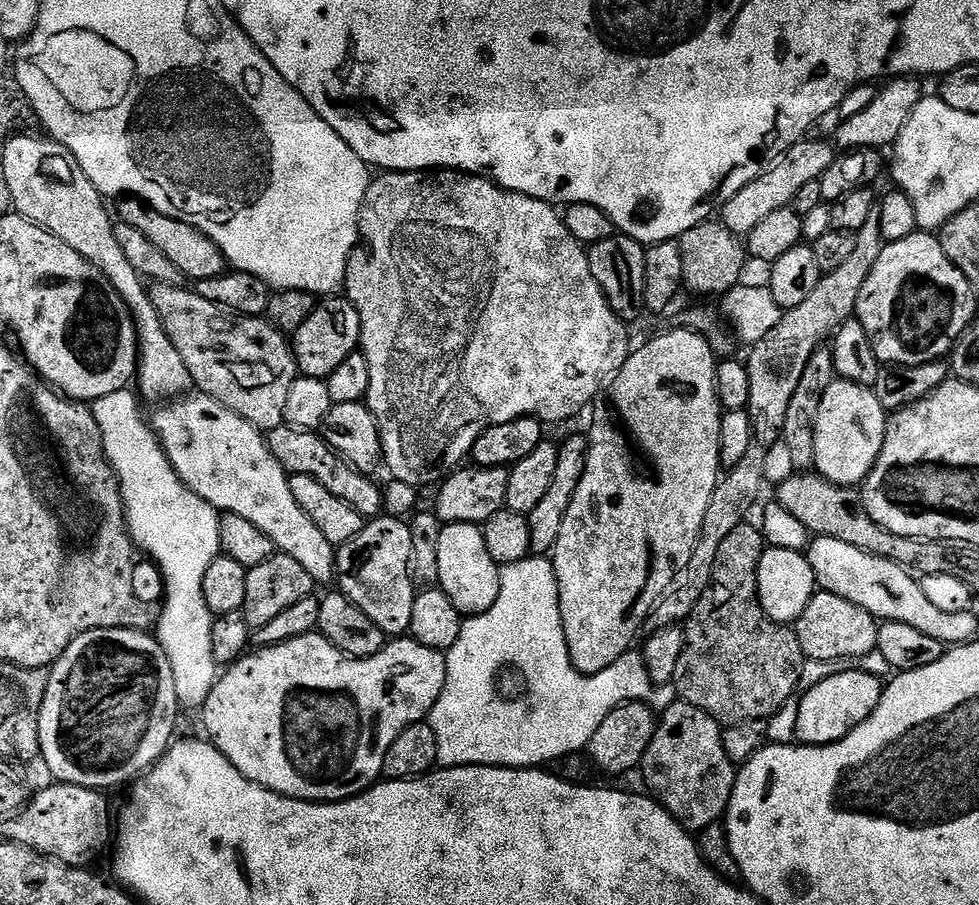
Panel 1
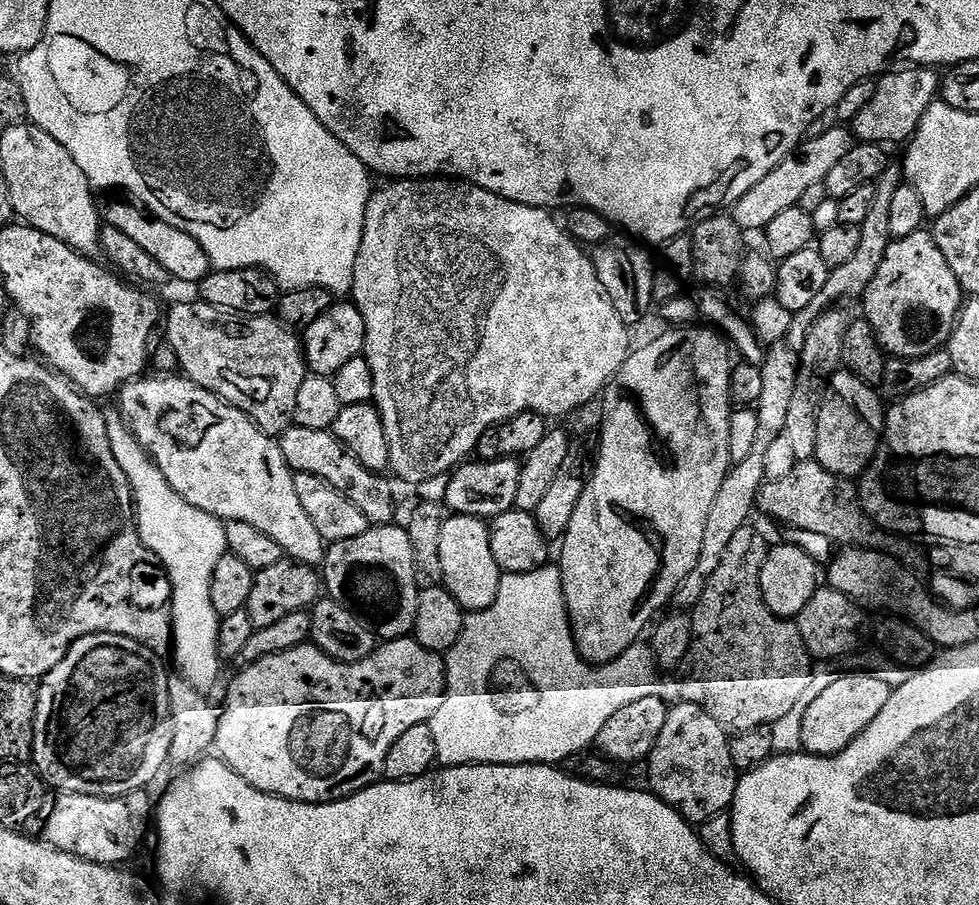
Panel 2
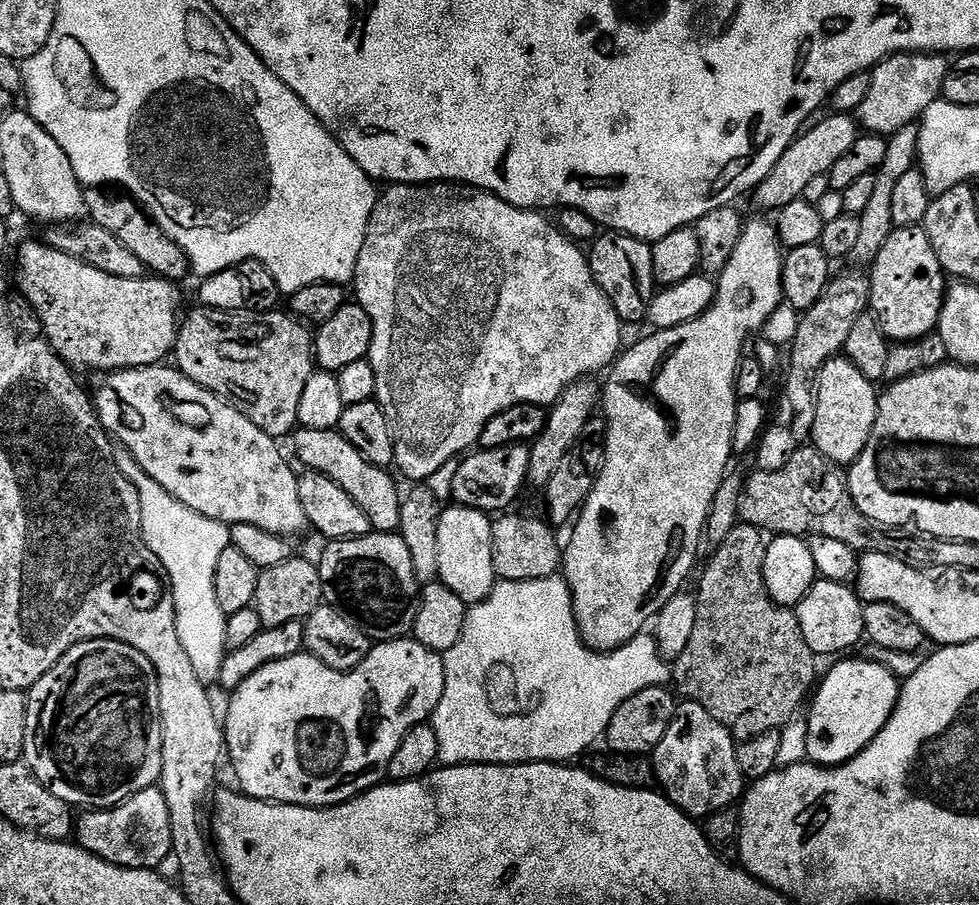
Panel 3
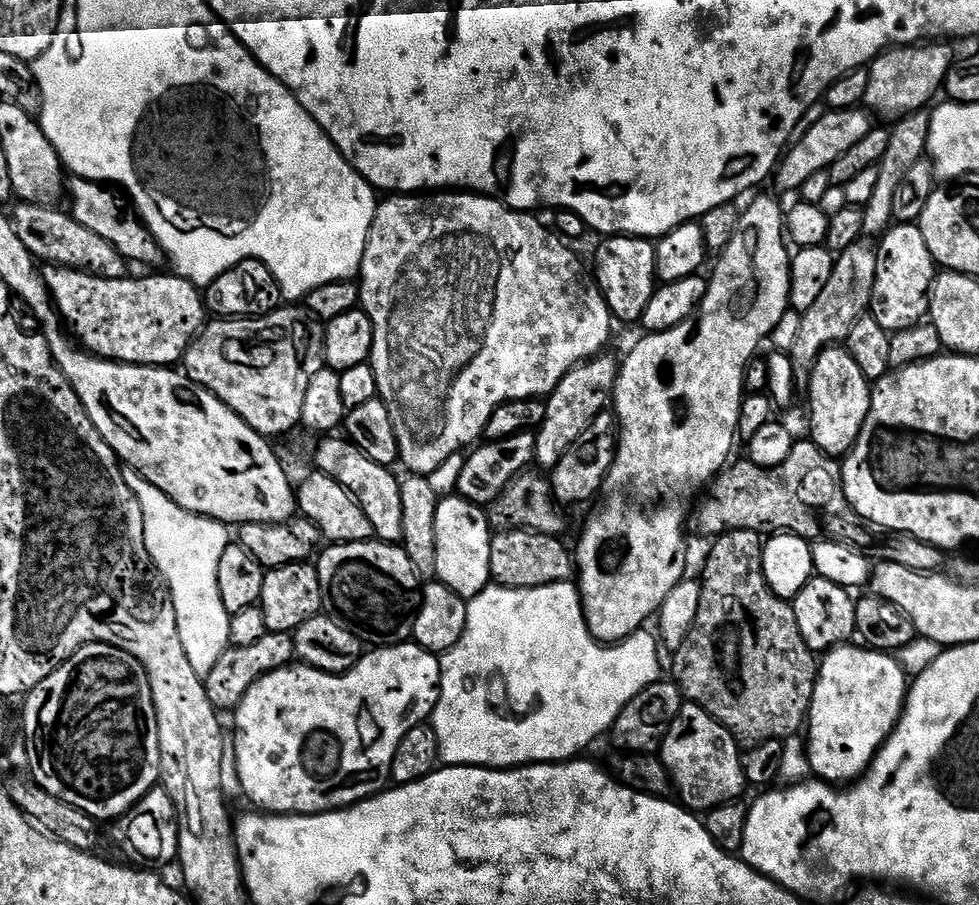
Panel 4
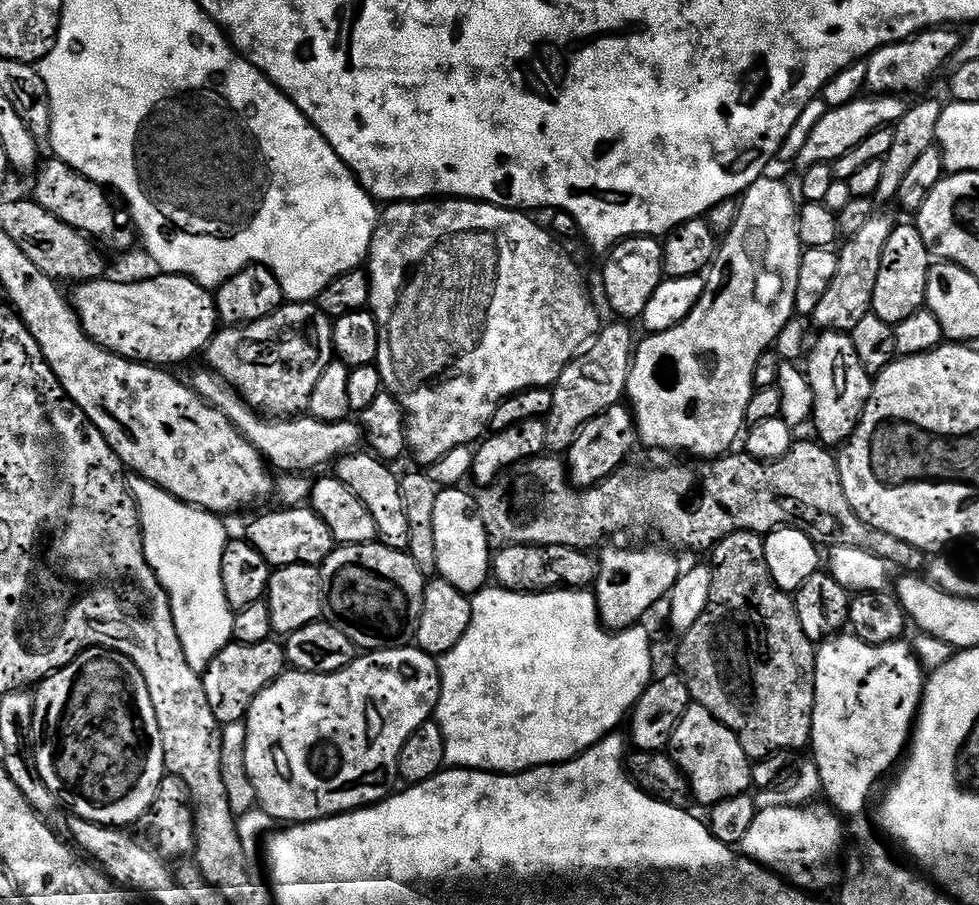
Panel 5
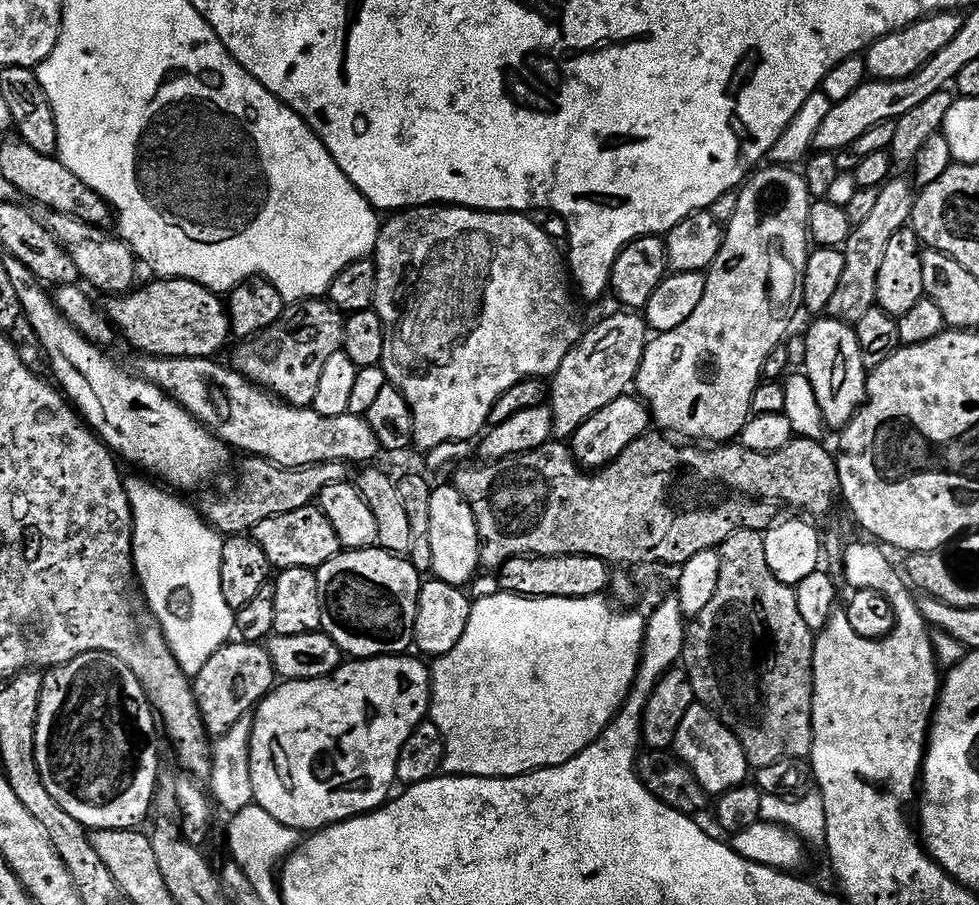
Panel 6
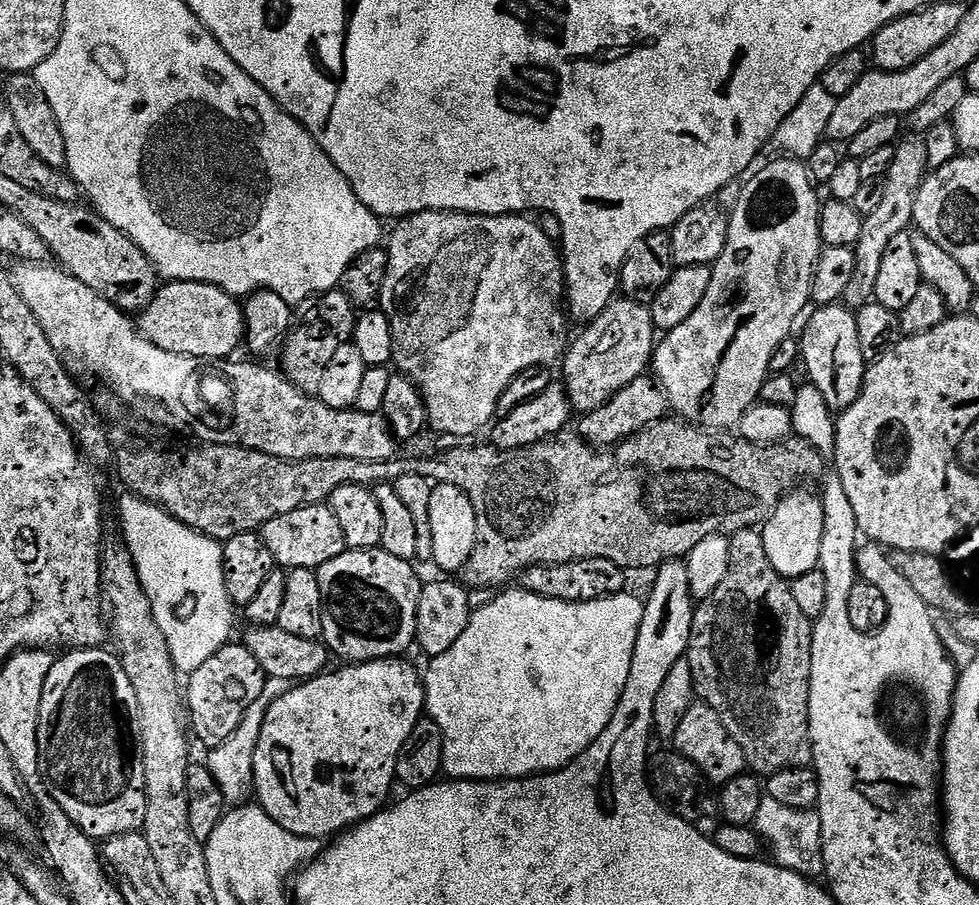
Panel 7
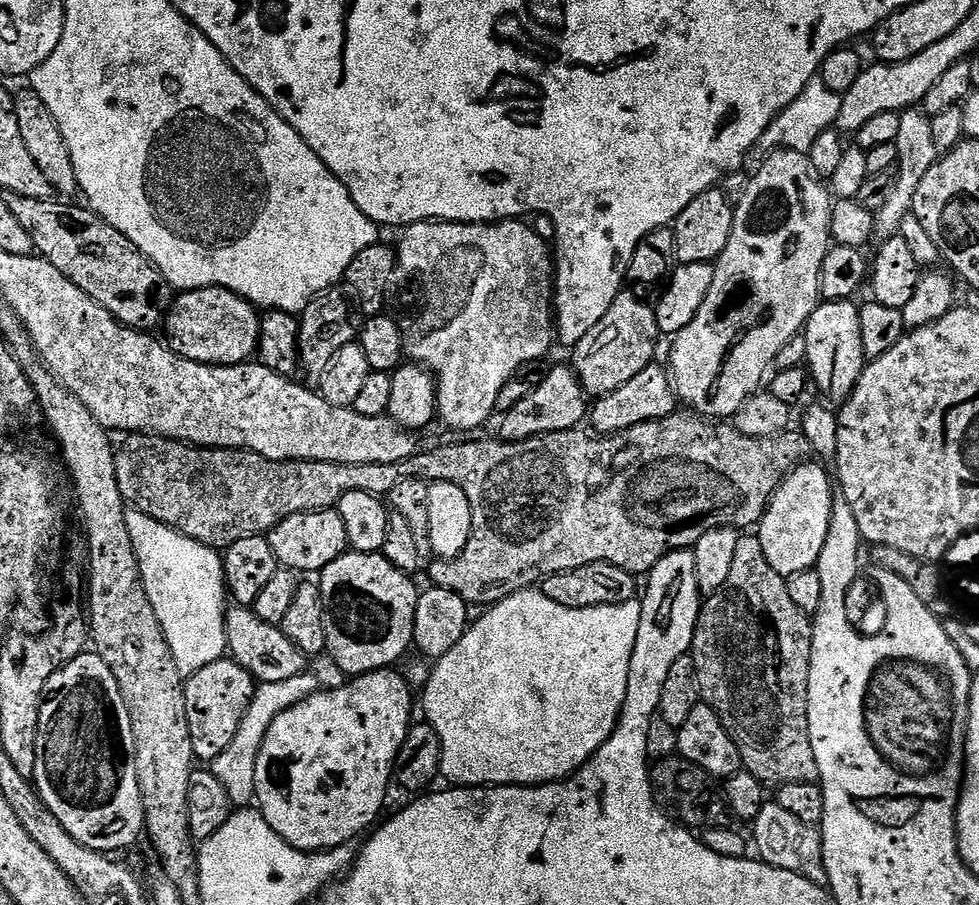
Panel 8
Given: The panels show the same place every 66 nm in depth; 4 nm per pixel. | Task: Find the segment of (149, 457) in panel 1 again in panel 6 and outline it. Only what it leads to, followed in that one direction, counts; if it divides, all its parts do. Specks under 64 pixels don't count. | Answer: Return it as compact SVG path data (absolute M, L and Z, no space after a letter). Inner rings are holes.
M125 479L124 489L132 507L132 563L136 579L142 589L148 608L160 623L162 634L189 678L194 678L214 658L219 648L233 639L236 632L236 613L222 598L222 546L224 540L195 507L187 508L163 487L154 488L142 480Z

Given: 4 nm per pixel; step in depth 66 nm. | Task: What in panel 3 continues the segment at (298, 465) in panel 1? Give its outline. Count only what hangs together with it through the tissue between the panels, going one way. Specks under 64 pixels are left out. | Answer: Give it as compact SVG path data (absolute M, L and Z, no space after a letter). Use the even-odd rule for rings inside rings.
M297 427L291 437L296 447L296 456L304 463L303 467L309 472L326 474L326 478L334 478L354 502L362 510L366 510L366 518L370 518L373 529L378 532L399 533L402 522L402 488L396 485L397 477L387 468L374 466L374 462L366 462L350 442L337 429L310 430ZM296 436L296 437L295 437ZM293 439L293 440L292 440ZM396 479L396 480L395 480Z

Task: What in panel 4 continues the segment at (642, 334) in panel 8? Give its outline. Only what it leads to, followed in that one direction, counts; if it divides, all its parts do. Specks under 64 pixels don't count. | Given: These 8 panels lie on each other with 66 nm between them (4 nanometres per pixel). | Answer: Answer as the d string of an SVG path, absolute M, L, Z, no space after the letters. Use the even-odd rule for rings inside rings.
M608 355L593 356L577 368L570 369L566 378L562 378L552 395L547 397L546 418L535 429L535 463L541 464L541 469L551 470L558 466L558 462L562 462L562 454L566 454L566 450L570 450L570 446L578 442L578 437L585 432L586 426L590 426L590 422L594 422L594 418L598 418L598 414L609 407L616 390L618 360Z

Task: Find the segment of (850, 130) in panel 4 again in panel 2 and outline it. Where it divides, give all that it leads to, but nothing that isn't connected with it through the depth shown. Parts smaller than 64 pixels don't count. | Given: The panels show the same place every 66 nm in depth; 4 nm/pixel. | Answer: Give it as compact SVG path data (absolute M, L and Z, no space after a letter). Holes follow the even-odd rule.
M836 127L840 128L828 128L817 136L812 134L801 140L800 145L793 148L789 156L782 158L782 162L774 166L774 170L770 170L766 178L762 178L762 182L757 182L750 190L746 190L746 194L742 194L742 198L731 205L732 221L744 233L763 233L764 228L770 226L770 221L777 214L799 205L802 193L808 187L823 184L826 174L830 174L830 169L851 150L854 143L853 133L847 127Z

